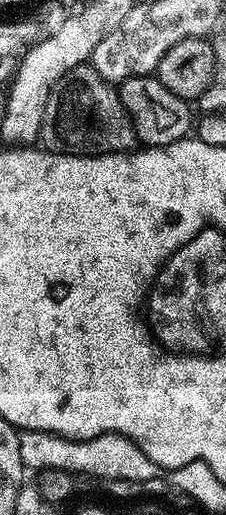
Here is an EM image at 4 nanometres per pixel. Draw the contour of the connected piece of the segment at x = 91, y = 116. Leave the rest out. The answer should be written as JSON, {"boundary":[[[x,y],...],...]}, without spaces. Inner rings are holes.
{"boundary":[[[91,65],[70,69],[54,85],[46,101],[39,142],[57,153],[107,155],[137,146],[136,130],[120,100],[119,90],[107,83]]]}

